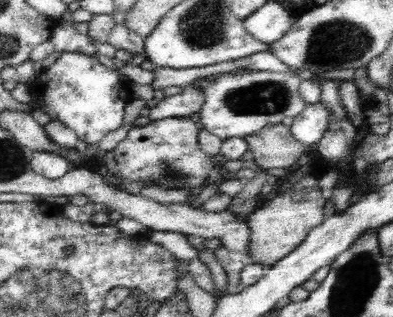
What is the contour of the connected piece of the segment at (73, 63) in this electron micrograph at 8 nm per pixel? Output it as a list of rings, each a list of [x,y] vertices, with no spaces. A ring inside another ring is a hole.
[[[63,52],[49,70],[42,72],[31,84],[32,104],[76,133],[88,145],[99,143],[109,132],[119,129],[124,120],[130,94],[125,94],[124,78],[118,70],[99,57],[82,52]]]

